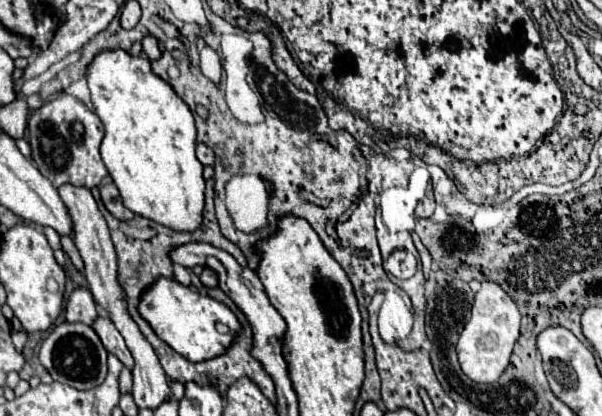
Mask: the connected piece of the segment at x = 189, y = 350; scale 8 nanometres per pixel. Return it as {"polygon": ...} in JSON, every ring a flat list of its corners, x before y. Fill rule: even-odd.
{"polygon":[[159,278,159,282,155,282,155,286,151,286,151,290,147,290,147,294,143,294,139,312,153,326,155,334,163,342,167,342,175,352,179,352,183,358,187,358,189,362,203,362,203,360,211,360,211,358,225,354,227,348,237,338,237,334,241,332,241,324,239,324,237,316,225,304,221,304,209,296,203,296,197,290,183,286,171,278],[217,322,225,324,235,334,217,332,217,328,215,328]]}

